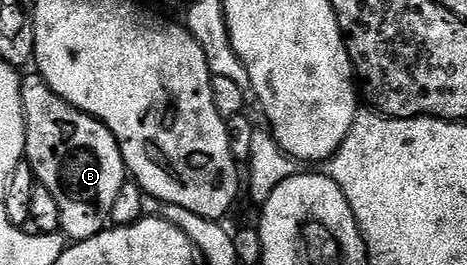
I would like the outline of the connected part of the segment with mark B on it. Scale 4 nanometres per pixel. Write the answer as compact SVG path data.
M36 72L27 73L21 79L21 95L25 109L25 156L24 161L32 168L38 183L55 196L61 213L60 233L74 243L85 242L101 233L110 225L115 199L127 181L125 161L115 136L105 125L85 114L79 108L67 104Z

